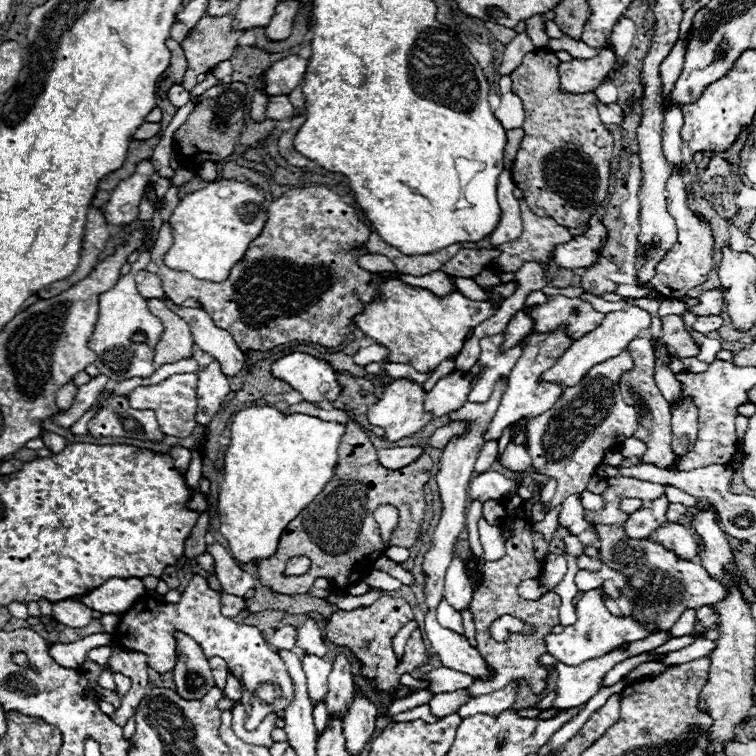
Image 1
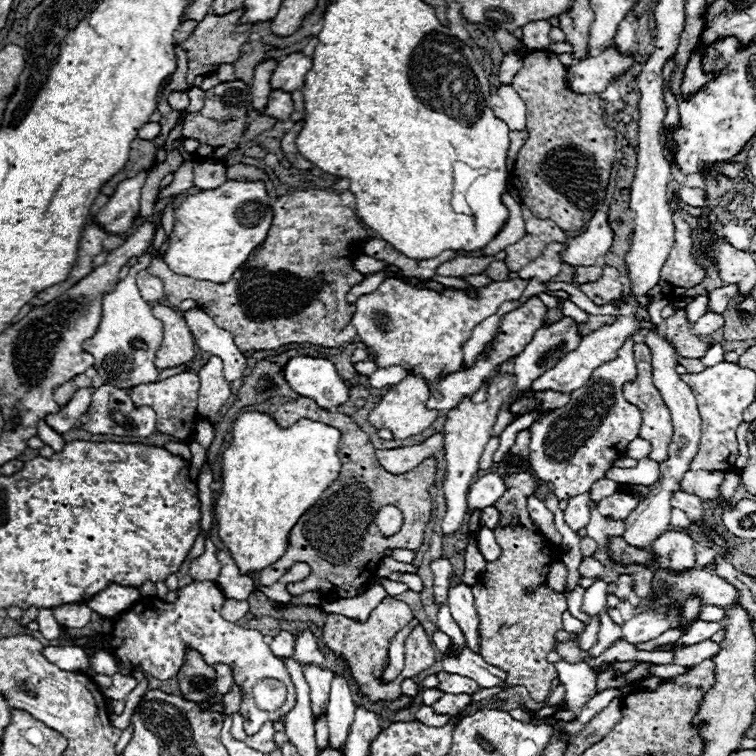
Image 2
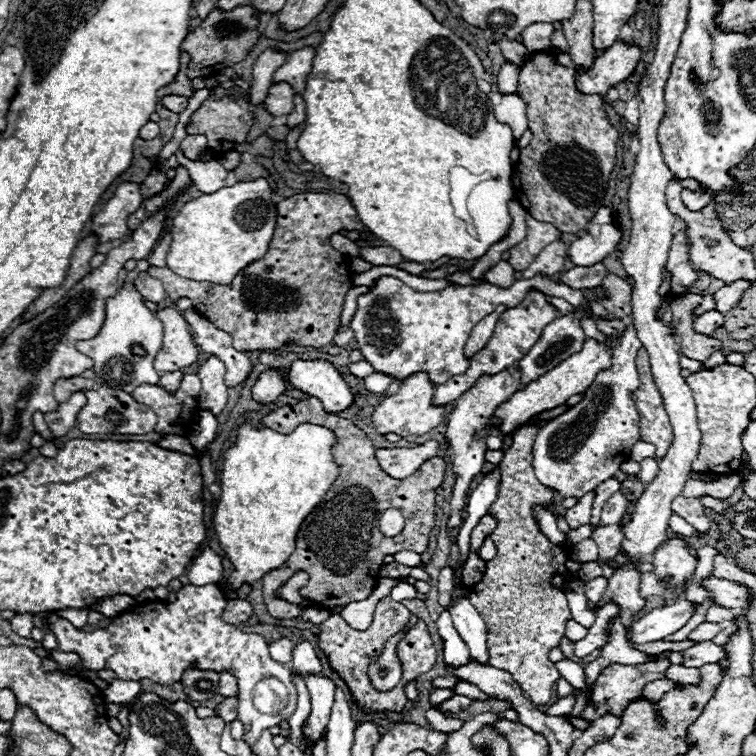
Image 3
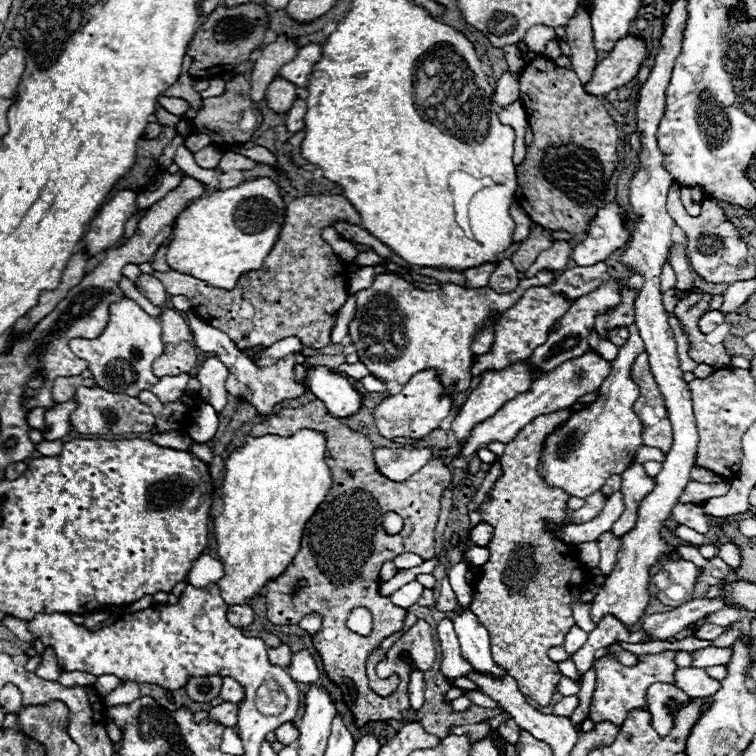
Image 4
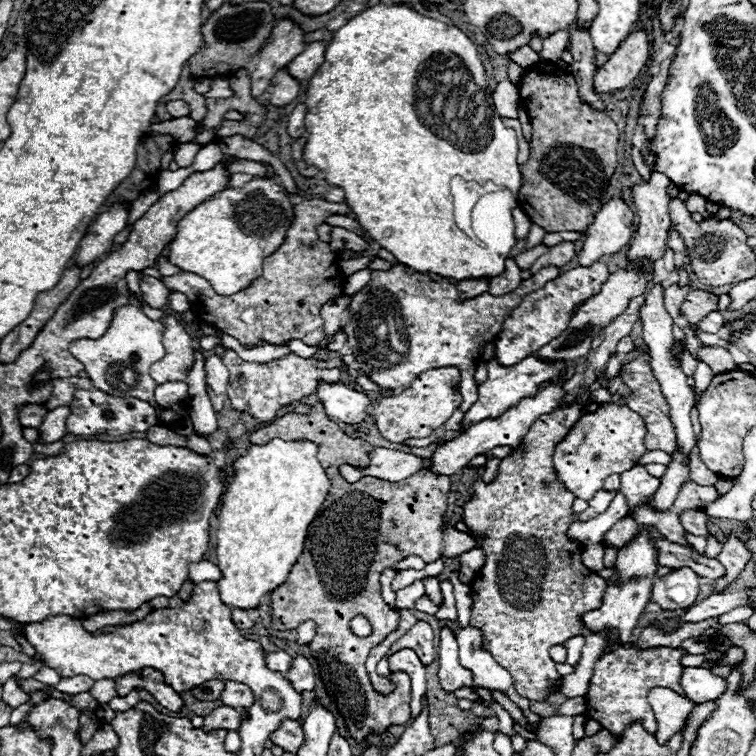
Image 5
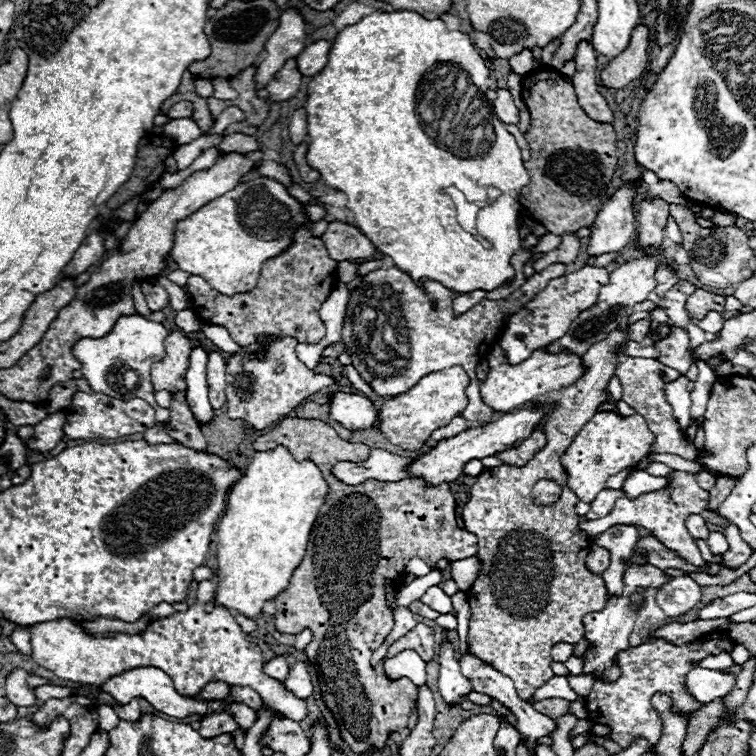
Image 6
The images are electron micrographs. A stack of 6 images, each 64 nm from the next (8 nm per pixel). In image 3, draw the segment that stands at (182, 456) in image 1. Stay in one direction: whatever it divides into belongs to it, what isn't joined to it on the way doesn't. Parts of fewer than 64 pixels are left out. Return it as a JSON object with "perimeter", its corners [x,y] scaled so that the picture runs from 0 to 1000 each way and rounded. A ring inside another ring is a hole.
{"perimeter":[[[220,577],[220,579],[212,585],[212,590],[220,593],[220,595],[228,595],[228,598],[241,598],[241,601],[257,603],[257,593],[254,593],[254,587],[249,585],[249,579],[243,579],[243,577]]]}

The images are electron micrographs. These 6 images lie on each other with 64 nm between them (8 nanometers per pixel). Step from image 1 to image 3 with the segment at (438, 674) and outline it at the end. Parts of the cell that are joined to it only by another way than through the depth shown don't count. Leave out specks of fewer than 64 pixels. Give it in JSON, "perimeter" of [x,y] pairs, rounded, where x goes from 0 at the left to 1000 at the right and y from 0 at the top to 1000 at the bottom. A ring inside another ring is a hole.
{"perimeter":[[[608,899],[608,902],[603,902],[603,907],[598,910],[601,913],[601,918],[611,918],[611,921],[619,921],[622,926],[640,926],[643,921],[632,913],[632,907],[630,905],[624,905],[624,902],[616,902],[616,899]]]}

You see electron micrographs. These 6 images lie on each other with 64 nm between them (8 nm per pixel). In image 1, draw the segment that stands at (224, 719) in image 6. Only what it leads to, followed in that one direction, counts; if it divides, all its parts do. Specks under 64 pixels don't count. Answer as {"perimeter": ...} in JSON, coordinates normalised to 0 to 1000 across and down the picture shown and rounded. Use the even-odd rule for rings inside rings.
{"perimeter":[[[307,889],[302,892],[299,907],[296,907],[296,921],[310,926],[310,929],[317,929],[317,923],[320,923],[320,905],[315,905],[315,899],[312,899],[312,894]]]}

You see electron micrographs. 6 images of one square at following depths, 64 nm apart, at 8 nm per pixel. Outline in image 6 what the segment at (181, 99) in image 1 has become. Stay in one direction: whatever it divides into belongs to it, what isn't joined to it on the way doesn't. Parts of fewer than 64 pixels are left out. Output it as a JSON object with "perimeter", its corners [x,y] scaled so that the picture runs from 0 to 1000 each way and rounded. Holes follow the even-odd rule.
{"perimeter":[[[241,132],[241,135],[233,135],[225,146],[222,146],[222,153],[225,156],[251,156],[254,153],[254,138]]]}

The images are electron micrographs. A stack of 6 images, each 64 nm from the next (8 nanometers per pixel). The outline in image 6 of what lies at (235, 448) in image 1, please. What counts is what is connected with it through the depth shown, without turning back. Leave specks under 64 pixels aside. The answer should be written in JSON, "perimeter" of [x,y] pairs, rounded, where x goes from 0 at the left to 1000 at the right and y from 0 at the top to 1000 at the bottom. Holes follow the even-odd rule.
{"perimeter":[[[368,587],[362,595],[344,598],[339,595],[320,622],[317,635],[304,643],[299,675],[288,688],[286,714],[288,714],[288,778],[286,778],[286,799],[299,802],[307,812],[323,812],[336,817],[347,810],[352,794],[360,794],[365,786],[381,778],[384,762],[389,751],[399,743],[405,733],[405,720],[410,712],[413,693],[418,690],[421,672],[429,667],[434,653],[434,640],[421,622],[421,616],[407,608],[389,608],[389,603]]]}

